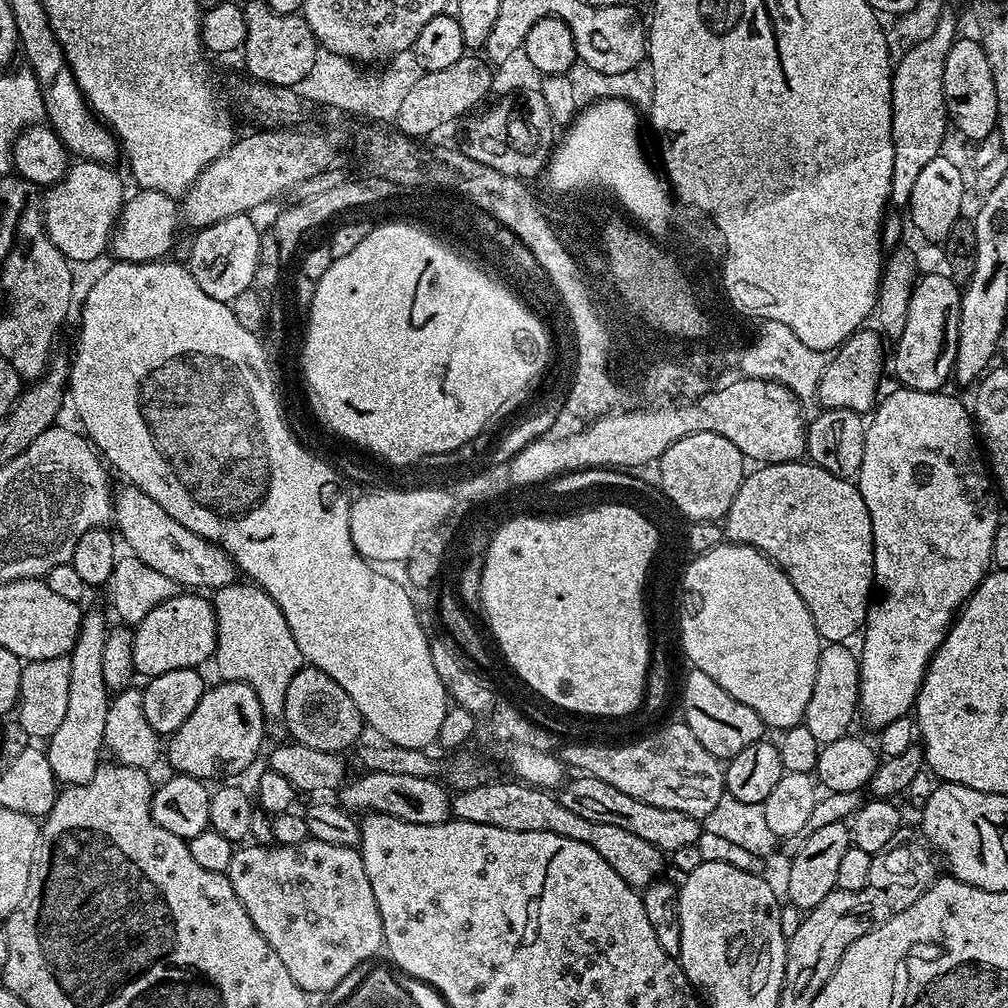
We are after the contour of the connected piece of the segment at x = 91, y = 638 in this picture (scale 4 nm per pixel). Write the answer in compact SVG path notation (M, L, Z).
M85 613L81 630L68 657L70 660L70 699L66 701L66 718L62 718L58 730L47 737L46 751L50 758L50 770L61 785L85 784L94 778L102 766L100 752L105 751L106 710L110 703L110 689L104 684L102 656L107 640L108 625L100 614Z

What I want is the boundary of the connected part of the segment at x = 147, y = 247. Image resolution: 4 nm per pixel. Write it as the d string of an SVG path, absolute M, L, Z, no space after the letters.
M149 188L137 191L137 196L129 195L124 208L120 211L120 218L116 225L116 231L110 241L111 255L116 255L115 259L120 262L130 264L146 264L159 261L176 244L176 231L182 228L182 212L177 201L171 196L155 192Z

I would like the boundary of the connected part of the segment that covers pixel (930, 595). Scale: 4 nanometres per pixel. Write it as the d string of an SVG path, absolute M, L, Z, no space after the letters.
M903 386L896 389L888 397L875 405L865 430L865 454L862 457L858 473L858 487L862 494L862 502L866 502L866 510L870 510L870 526L874 534L874 595L868 606L868 617L864 620L862 637L864 641L858 647L860 662L860 706L859 715L873 730L879 730L894 722L894 718L909 715L915 709L918 690L924 681L928 663L938 646L944 641L944 634L952 626L964 603L974 594L974 590L988 575L993 567L992 551L994 550L994 534L1002 523L997 489L990 475L989 465L982 455L978 443L978 433L974 427L974 416L956 396L947 396L947 391L923 392Z

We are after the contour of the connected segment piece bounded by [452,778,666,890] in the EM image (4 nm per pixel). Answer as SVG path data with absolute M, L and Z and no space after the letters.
M488 779L485 784L470 786L470 790L456 792L452 796L452 816L462 822L474 822L478 826L498 826L502 830L519 832L545 832L558 834L562 838L574 838L574 842L586 842L598 854L602 854L610 867L625 880L631 888L643 890L658 879L666 868L665 853L660 852L646 838L622 830L622 826L610 826L610 822L590 822L574 810L566 810L551 791L535 788L533 784L522 784L515 779Z

